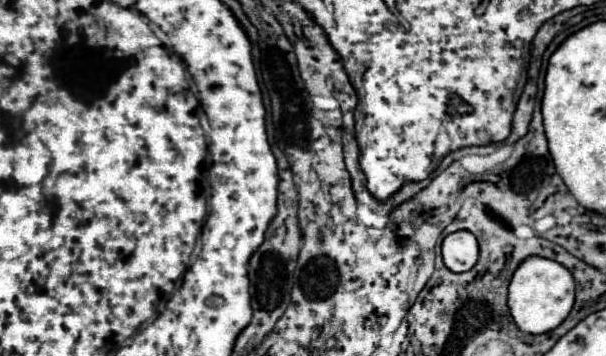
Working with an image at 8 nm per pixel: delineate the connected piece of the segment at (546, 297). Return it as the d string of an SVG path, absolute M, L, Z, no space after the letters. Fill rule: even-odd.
M531 256L517 270L509 284L509 310L519 330L527 334L547 334L555 330L571 312L575 300L575 282L571 272L555 260Z

